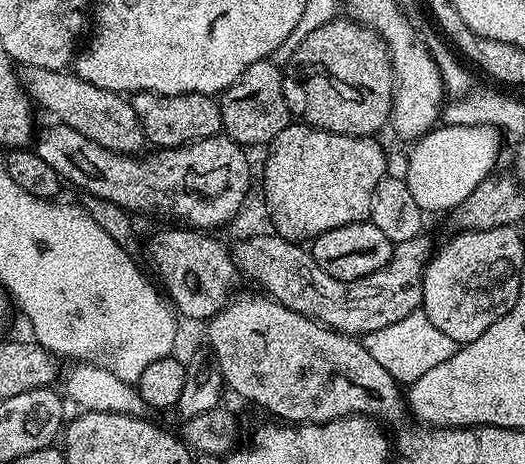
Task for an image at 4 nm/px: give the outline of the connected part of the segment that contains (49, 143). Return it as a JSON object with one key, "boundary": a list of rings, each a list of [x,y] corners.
{"boundary":[[[52,124],[35,138],[35,149],[55,172],[66,182],[74,182],[78,191],[91,196],[102,197],[112,204],[117,204],[128,212],[142,210],[145,214],[174,214],[186,227],[209,232],[212,226],[225,226],[241,210],[245,197],[249,194],[249,162],[245,159],[246,151],[231,139],[218,136],[204,138],[198,142],[188,142],[186,146],[177,146],[174,150],[158,149],[150,158],[111,152],[75,132],[75,128]]]}

